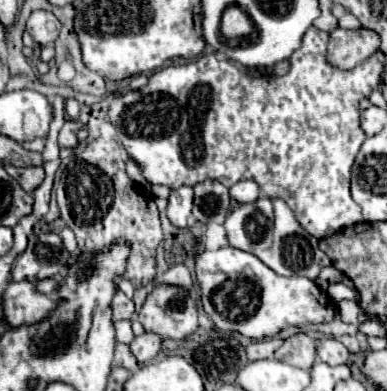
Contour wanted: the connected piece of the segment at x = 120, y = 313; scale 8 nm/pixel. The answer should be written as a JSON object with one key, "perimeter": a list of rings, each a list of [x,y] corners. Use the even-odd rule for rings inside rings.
{"perimeter":[[[117,292],[113,298],[113,320],[133,320],[135,318],[135,304],[131,298],[127,298],[123,292]]]}

